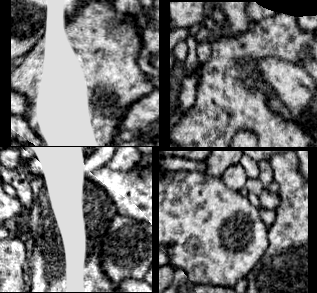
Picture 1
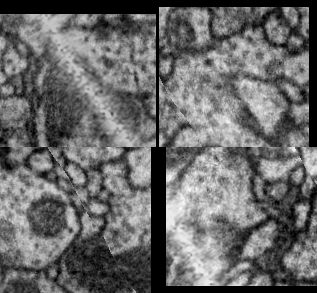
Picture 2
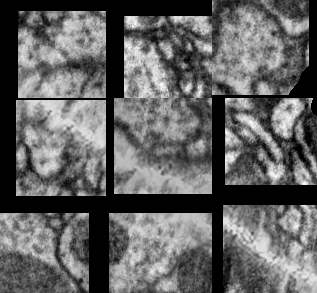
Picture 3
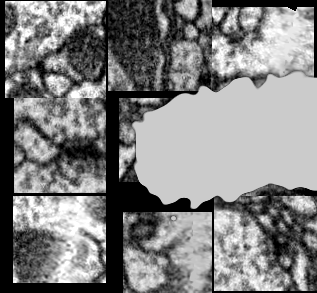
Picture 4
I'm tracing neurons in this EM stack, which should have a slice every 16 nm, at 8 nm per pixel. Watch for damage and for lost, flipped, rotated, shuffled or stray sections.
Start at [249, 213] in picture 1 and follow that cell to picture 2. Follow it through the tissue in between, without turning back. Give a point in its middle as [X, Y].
[24, 218]

